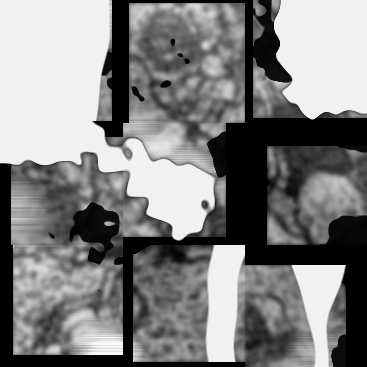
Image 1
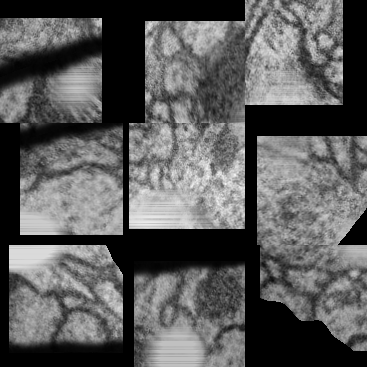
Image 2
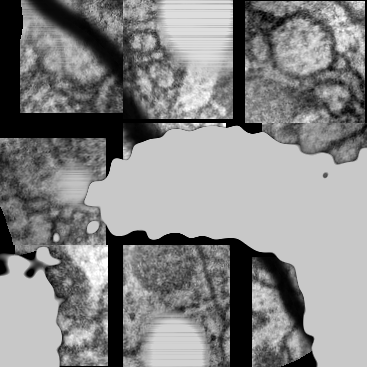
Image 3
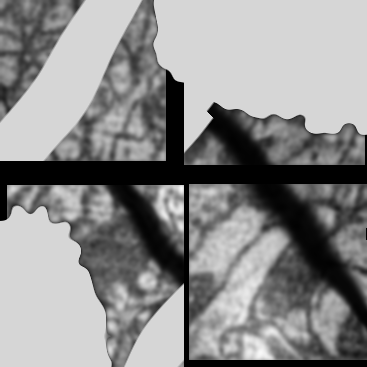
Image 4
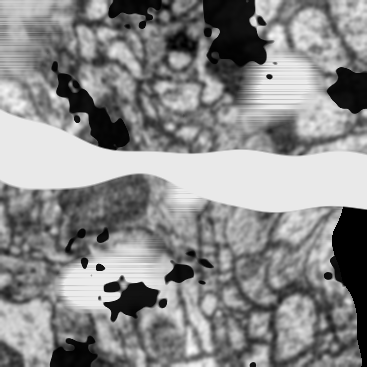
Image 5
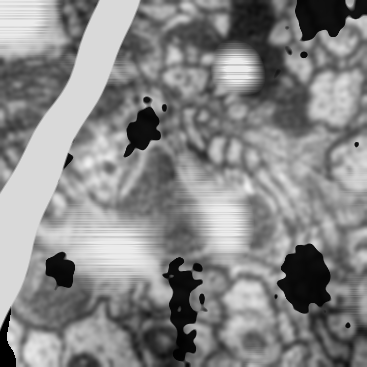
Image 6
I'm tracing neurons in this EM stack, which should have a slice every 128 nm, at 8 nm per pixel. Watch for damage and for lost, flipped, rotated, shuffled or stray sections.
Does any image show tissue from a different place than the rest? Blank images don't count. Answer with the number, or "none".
none

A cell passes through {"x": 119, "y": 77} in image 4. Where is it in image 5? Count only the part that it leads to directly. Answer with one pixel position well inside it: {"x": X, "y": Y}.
{"x": 210, "y": 302}

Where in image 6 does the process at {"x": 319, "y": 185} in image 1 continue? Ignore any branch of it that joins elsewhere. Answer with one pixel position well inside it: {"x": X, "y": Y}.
{"x": 334, "y": 95}

